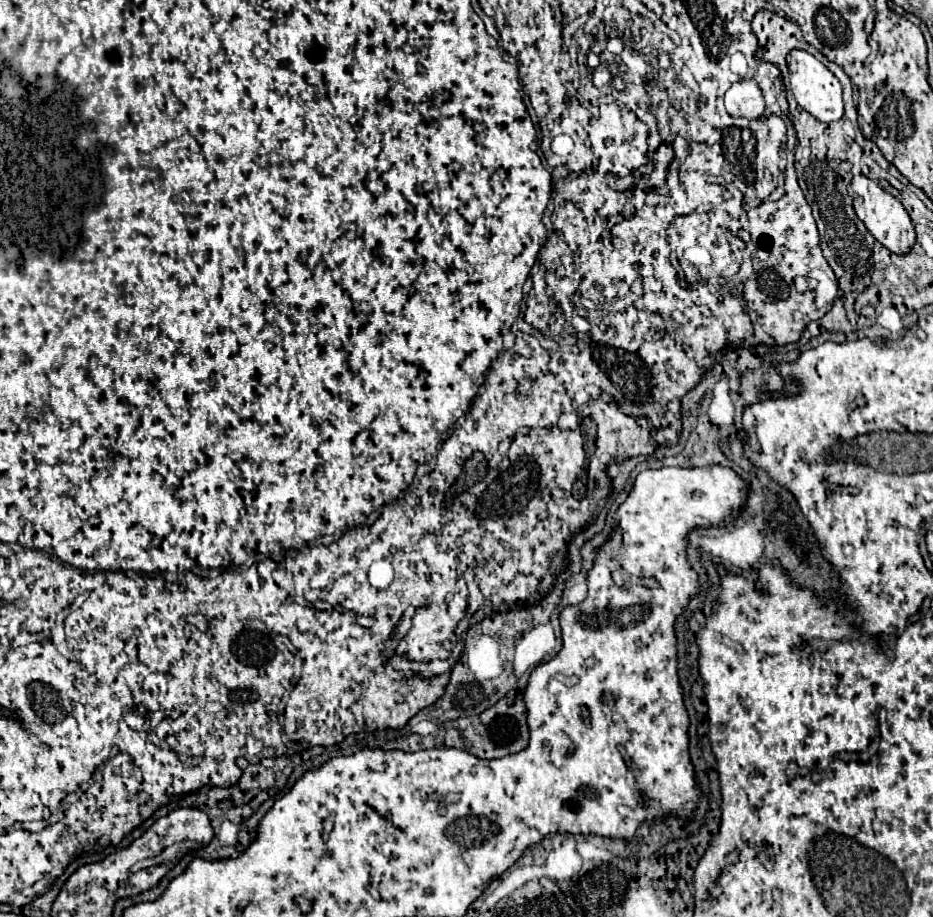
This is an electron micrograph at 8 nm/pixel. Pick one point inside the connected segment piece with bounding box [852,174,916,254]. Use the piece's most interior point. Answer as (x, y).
(884, 216)

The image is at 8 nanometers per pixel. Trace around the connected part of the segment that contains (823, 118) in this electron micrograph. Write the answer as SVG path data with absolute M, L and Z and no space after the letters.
M792 50L788 58L788 68L790 68L790 84L792 84L792 94L796 102L810 112L814 118L820 122L834 122L840 120L844 114L844 104L842 104L842 86L838 78L812 54L806 50Z

